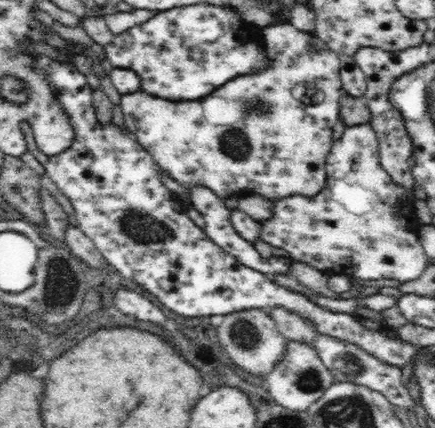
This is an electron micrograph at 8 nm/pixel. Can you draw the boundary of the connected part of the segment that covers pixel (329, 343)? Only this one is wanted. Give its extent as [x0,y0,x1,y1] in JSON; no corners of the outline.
[312,334,414,410]

